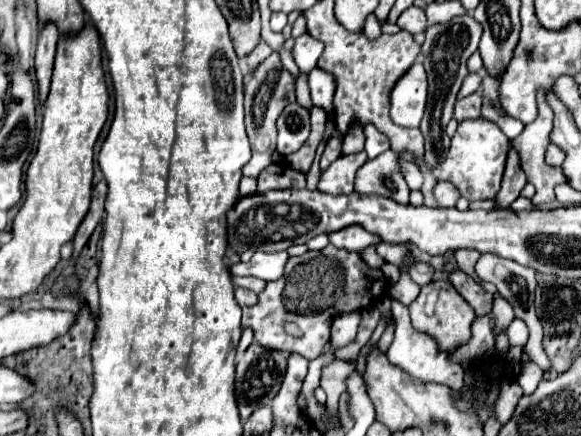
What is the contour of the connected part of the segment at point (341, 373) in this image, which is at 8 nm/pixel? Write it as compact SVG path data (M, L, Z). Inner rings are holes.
M335 359L333 362L328 363L326 367L322 367L322 379L320 379L320 387L326 391L328 401L326 407L330 409L330 419L334 419L334 415L338 415L338 401L340 395L344 393L346 385L346 377L356 369L354 363Z

